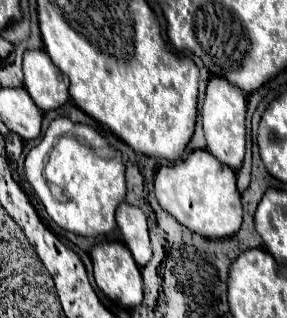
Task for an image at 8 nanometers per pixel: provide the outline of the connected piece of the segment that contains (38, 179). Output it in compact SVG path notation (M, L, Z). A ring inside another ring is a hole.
M61 136L61 138L53 144L53 148L51 148L51 152L49 152L49 158L47 158L47 164L45 164L47 152L49 152L49 146L45 146L45 138L43 138L43 142L41 142L39 146L35 146L35 148L31 148L31 152L29 152L27 158L25 158L25 176L27 176L29 184L33 186L37 198L43 202L45 212L51 216L51 220L57 222L61 228L65 228L65 230L69 230L69 232L73 232L73 234L81 234L81 236L109 234L109 232L113 230L113 224L115 224L115 208L117 208L119 202L125 200L125 164L121 162L121 158L111 158L111 160L99 158L89 146L77 142L73 136ZM45 178L47 178L47 182L53 182L55 186L59 186L59 188L63 190L67 202L77 202L77 204L59 204L59 202L51 196Z

